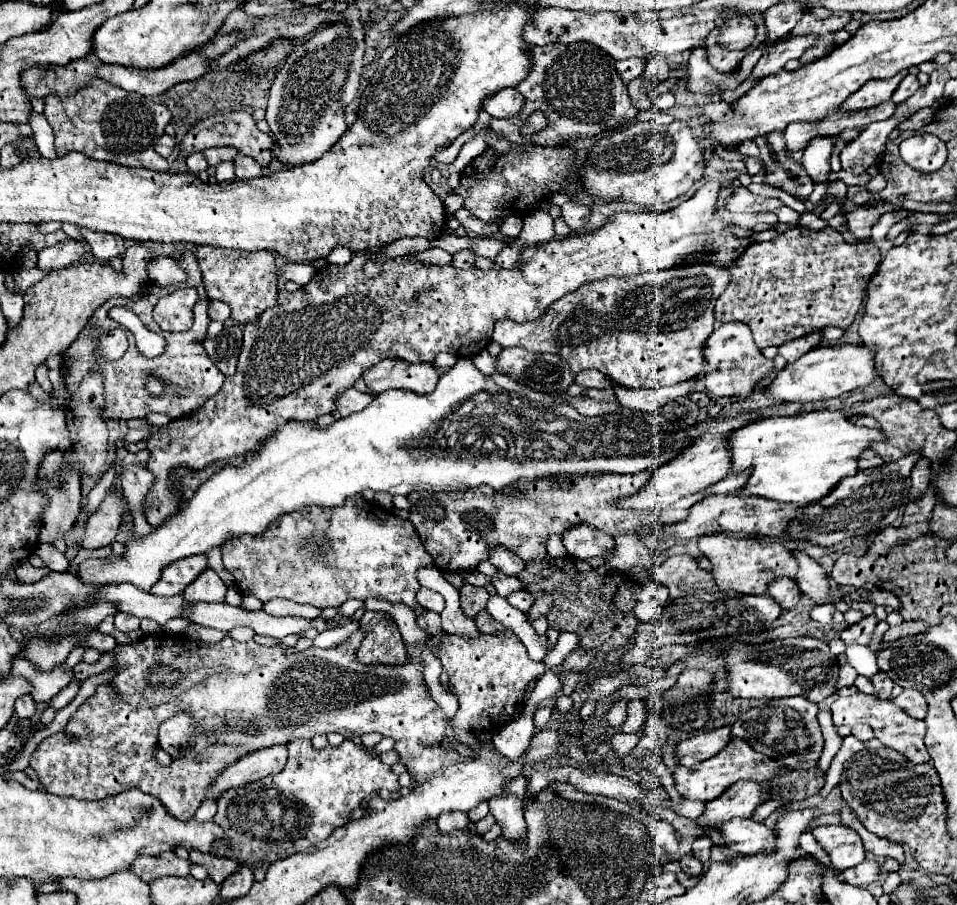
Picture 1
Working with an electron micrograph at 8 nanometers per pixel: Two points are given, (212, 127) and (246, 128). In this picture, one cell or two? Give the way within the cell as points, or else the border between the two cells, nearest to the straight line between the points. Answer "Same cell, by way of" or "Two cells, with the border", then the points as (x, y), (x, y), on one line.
Same cell, by way of (221, 140), (240, 137)

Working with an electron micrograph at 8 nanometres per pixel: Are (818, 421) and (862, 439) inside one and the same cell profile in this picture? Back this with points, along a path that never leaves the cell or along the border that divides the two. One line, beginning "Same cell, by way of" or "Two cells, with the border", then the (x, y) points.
Same cell, by way of (846, 435)

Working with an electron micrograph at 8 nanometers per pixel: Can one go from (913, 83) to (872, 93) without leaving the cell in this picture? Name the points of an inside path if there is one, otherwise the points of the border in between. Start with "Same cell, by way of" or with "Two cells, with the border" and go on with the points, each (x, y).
Two cells, with the border (891, 99), (893, 97), (893, 94), (895, 93), (895, 90), (899, 87), (901, 80), (903, 80), (905, 76), (908, 76), (908, 74)

